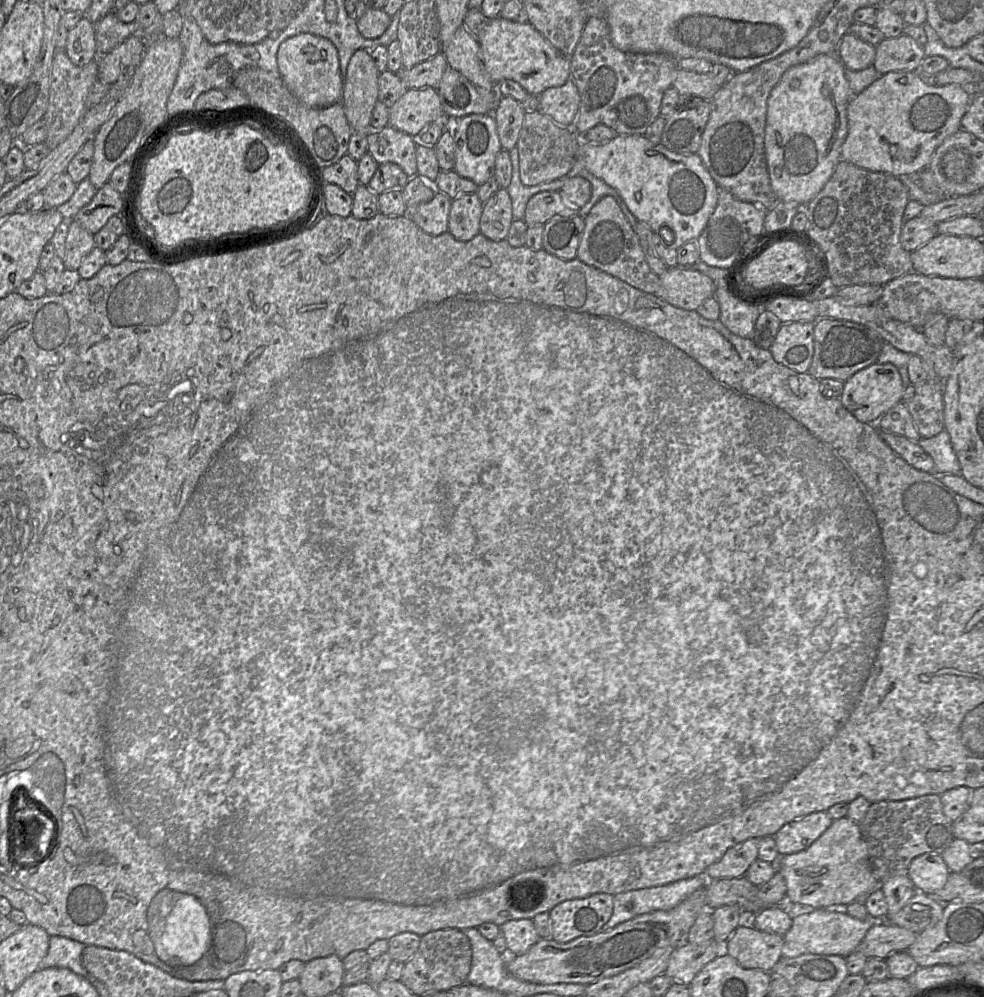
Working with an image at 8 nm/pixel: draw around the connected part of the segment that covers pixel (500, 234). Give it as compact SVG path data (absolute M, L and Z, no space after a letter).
M499 188L483 203L480 234L492 241L504 240L513 220L510 195L505 188Z

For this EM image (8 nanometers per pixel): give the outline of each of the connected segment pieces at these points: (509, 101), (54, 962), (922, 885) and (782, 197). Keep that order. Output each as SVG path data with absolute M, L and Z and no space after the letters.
M511 96L500 98L493 116L502 150L510 151L517 145L526 111L521 103Z
M50 936L47 954L40 968L67 968L88 980L91 975L81 963L84 944L63 936Z
M924 853L915 857L909 864L907 874L916 892L934 895L942 889L952 873L940 854Z
M835 53L822 54L790 67L771 90L767 102L764 149L771 187L779 201L805 206L822 190L841 160L841 148L848 134L847 107L852 98L845 69Z

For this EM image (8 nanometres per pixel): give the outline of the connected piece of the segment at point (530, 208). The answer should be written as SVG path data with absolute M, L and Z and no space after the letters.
M544 191L529 199L523 220L528 227L544 225L554 216L575 216L578 214L578 210L567 204L558 191Z

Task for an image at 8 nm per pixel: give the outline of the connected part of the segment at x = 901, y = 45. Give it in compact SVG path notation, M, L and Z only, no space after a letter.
M905 34L895 38L884 38L875 47L876 54L872 66L879 75L888 72L919 72L920 65L926 57L924 46Z

